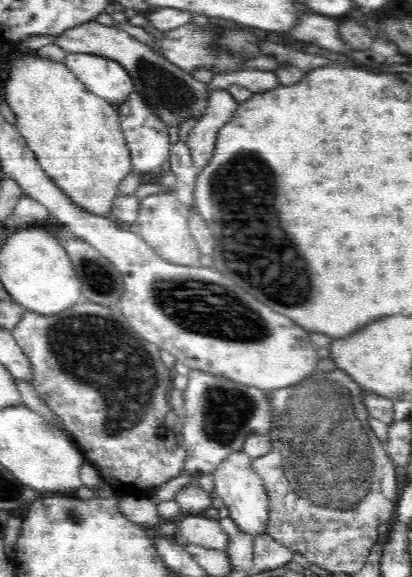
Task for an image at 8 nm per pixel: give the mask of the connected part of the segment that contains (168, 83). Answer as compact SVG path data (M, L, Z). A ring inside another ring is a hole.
M92 20L80 26L68 28L56 37L55 44L68 53L83 52L105 56L121 64L133 80L133 88L146 100L148 108L170 129L186 122L186 118L195 118L197 121L204 116L208 108L208 83L201 82L183 68L170 62L150 45L136 40L127 32L115 26L105 26Z

